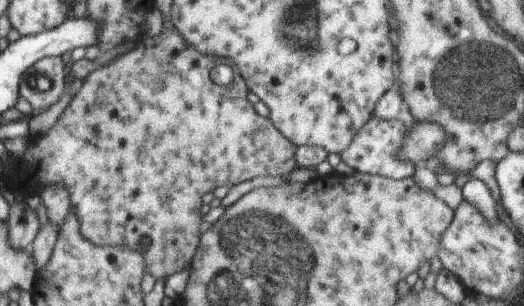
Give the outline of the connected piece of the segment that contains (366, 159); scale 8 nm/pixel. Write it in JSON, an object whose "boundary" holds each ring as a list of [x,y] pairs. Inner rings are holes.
{"boundary":[[[370,117],[358,131],[356,137],[346,146],[344,151],[339,153],[339,159],[346,163],[354,172],[366,175],[382,175],[390,179],[401,180],[412,176],[412,165],[406,159],[402,160],[398,156],[398,151],[405,145],[406,133],[404,125],[400,119],[376,119]]]}

